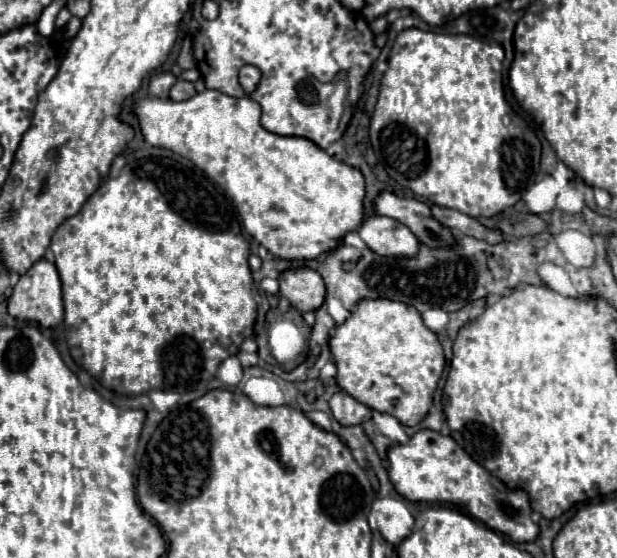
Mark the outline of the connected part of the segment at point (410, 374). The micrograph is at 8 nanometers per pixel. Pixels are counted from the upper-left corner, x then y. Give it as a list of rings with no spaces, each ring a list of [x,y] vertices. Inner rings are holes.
[[[363,299],[351,309],[351,317],[339,325],[329,341],[331,355],[337,365],[337,385],[347,391],[351,397],[359,399],[359,403],[397,417],[403,425],[413,427],[423,421],[427,415],[437,383],[445,369],[443,347],[433,331],[429,331],[415,307],[391,301],[391,299]]]

